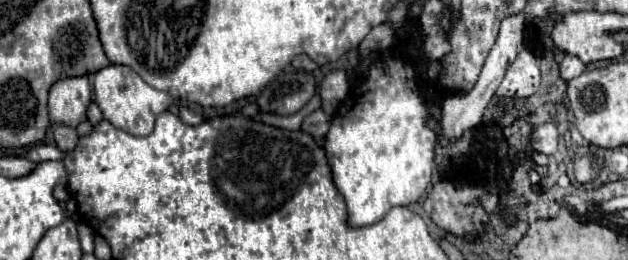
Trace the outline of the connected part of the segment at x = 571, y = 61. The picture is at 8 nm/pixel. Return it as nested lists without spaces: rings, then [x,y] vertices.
[[[566,55],[560,63],[560,77],[564,81],[570,81],[572,77],[578,77],[586,71],[586,63],[582,63],[576,55]]]

